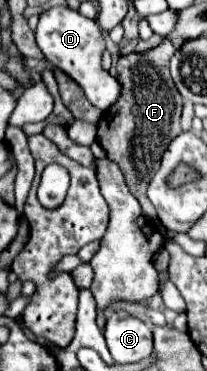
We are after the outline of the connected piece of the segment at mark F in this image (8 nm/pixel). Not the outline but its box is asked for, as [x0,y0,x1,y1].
[97,39,183,221]

